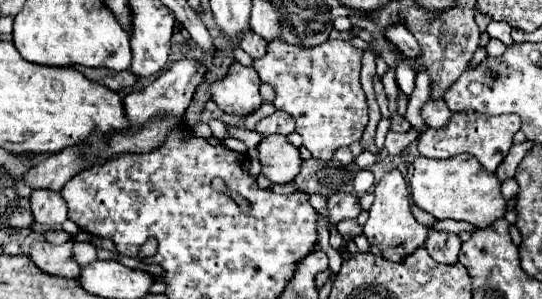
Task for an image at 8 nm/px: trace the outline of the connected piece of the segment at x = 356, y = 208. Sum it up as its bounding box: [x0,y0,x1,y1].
[328,192,362,224]

